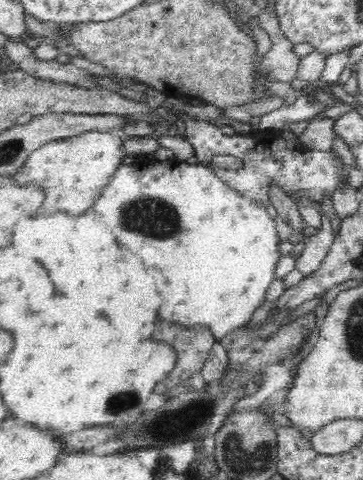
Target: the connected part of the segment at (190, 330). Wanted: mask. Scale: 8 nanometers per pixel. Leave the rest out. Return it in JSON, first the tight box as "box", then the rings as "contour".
{"box":[152,322,218,395],"contour":[[[168,322],[156,326],[152,338],[172,345],[178,356],[170,374],[154,386],[154,392],[163,395],[174,391],[182,382],[186,382],[192,374],[200,370],[208,359],[210,350],[218,342],[210,333],[210,329],[202,328],[200,325],[170,326]]]}

